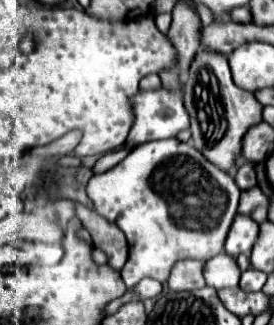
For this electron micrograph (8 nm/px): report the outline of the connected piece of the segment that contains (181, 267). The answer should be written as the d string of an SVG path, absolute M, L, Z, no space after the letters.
M197 259L177 261L169 275L169 289L171 291L193 291L193 289L205 287L203 267L205 267L205 261L197 261Z

